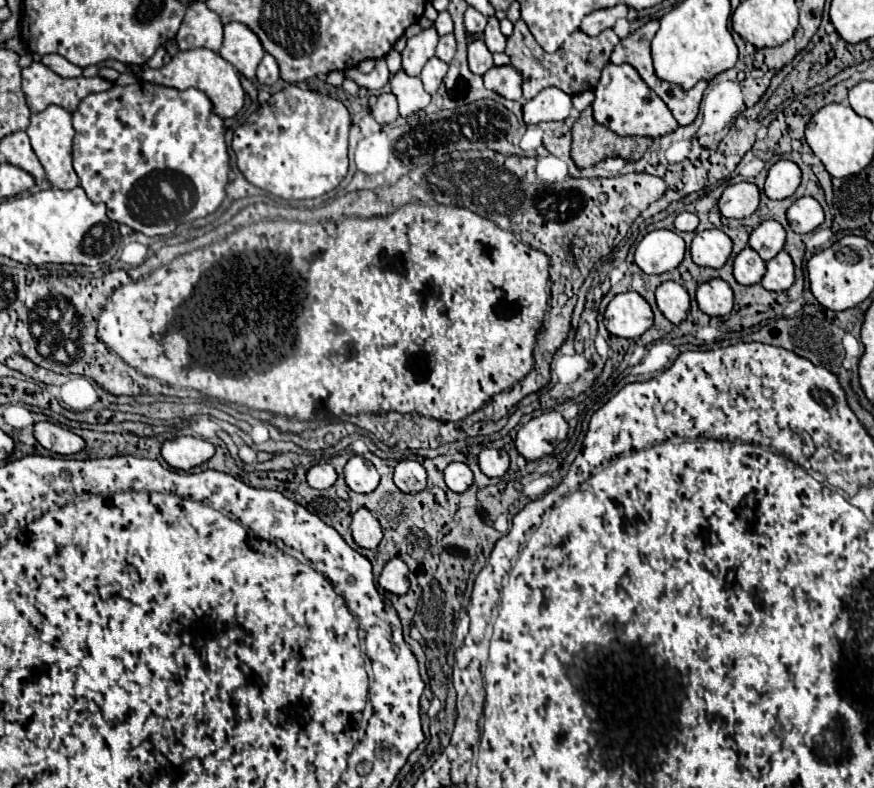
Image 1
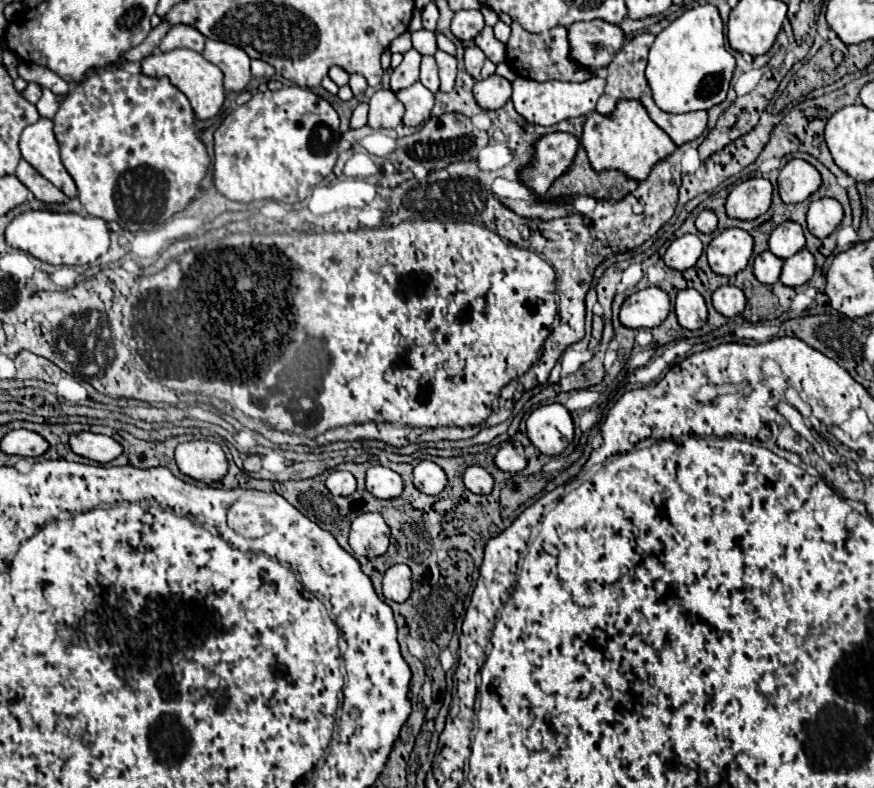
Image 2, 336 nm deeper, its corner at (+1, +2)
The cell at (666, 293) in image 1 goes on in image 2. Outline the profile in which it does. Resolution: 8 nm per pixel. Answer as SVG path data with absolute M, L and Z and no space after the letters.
M693 288L681 290L675 298L675 314L683 328L699 330L707 320L707 306L703 296Z

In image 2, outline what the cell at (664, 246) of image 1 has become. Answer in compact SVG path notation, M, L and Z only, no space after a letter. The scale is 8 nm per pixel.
M685 234L685 236L681 236L681 238L675 238L675 240L669 244L663 260L665 260L665 264L667 264L669 268L683 272L683 270L695 266L695 262L699 260L701 252L703 252L701 240L699 240L695 234Z

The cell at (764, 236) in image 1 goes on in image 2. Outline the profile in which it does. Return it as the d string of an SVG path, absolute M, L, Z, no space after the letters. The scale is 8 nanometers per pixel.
M781 222L769 236L769 250L781 260L797 254L801 248L805 248L805 236L797 222Z

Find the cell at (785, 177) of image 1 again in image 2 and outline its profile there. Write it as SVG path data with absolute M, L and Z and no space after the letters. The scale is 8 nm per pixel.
M799 158L789 160L781 168L779 178L777 178L779 196L787 204L803 202L819 188L819 184L821 184L819 172L809 162L799 160Z

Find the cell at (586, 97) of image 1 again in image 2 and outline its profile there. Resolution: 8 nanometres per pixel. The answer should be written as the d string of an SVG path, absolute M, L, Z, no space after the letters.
M595 76L593 80L573 84L573 82L561 82L561 80L547 80L547 82L535 82L535 80L525 80L517 78L513 82L513 104L515 110L529 122L529 124L539 124L539 126L553 126L561 120L569 120L575 116L587 116L589 112L595 110L597 100L605 88L605 78Z

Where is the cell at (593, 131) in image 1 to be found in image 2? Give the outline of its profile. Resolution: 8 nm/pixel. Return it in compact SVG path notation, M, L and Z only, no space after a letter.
M579 144L573 164L567 168L565 174L561 174L551 184L551 188L547 190L547 196L551 200L555 200L555 198L571 200L577 194L587 194L587 196L595 196L595 198L617 200L617 198L633 192L633 188L637 188L637 180L627 178L619 170L603 170L603 172L593 170L583 144Z

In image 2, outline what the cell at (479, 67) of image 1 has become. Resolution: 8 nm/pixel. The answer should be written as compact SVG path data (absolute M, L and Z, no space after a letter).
M471 46L471 48L465 50L465 68L477 80L481 78L481 66L483 66L483 62L485 62L485 54L477 46Z

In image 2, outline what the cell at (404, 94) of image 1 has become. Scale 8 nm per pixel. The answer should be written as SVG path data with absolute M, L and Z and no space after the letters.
M415 82L413 86L395 92L395 96L405 106L403 124L419 126L421 122L425 122L429 118L431 108L433 108L433 94L421 82Z

